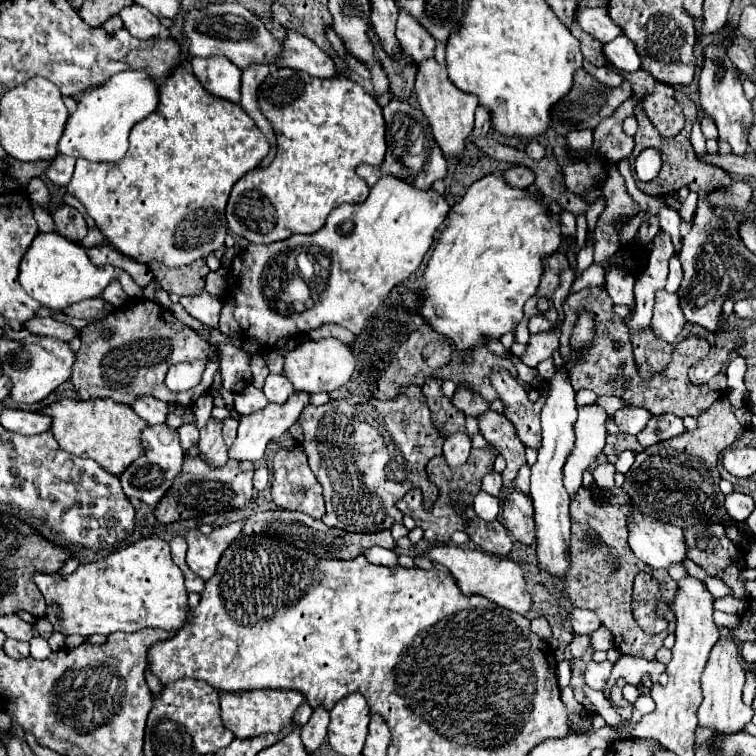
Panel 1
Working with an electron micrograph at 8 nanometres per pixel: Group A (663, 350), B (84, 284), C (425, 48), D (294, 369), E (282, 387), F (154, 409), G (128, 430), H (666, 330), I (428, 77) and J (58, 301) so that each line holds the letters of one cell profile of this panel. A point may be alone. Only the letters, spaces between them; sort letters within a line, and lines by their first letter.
A
B J
C
D
E
F
G
H
I

